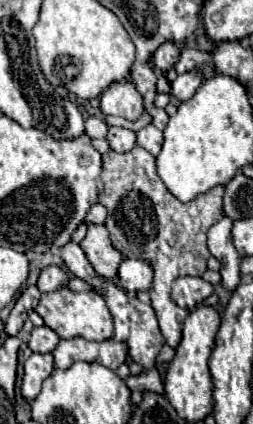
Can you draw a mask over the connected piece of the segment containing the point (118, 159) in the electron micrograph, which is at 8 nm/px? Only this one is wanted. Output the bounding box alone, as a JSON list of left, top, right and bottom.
[98,146,224,348]

